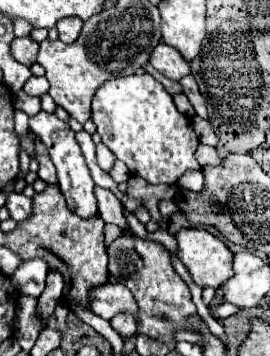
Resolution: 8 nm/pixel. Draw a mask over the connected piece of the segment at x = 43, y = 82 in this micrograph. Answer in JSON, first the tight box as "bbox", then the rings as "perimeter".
{"bbox":[22,76,48,96],"perimeter":[[[32,76],[22,90],[24,90],[26,94],[30,94],[30,96],[42,96],[42,94],[48,92],[48,80],[46,80],[44,76],[42,76],[42,78]]]}

